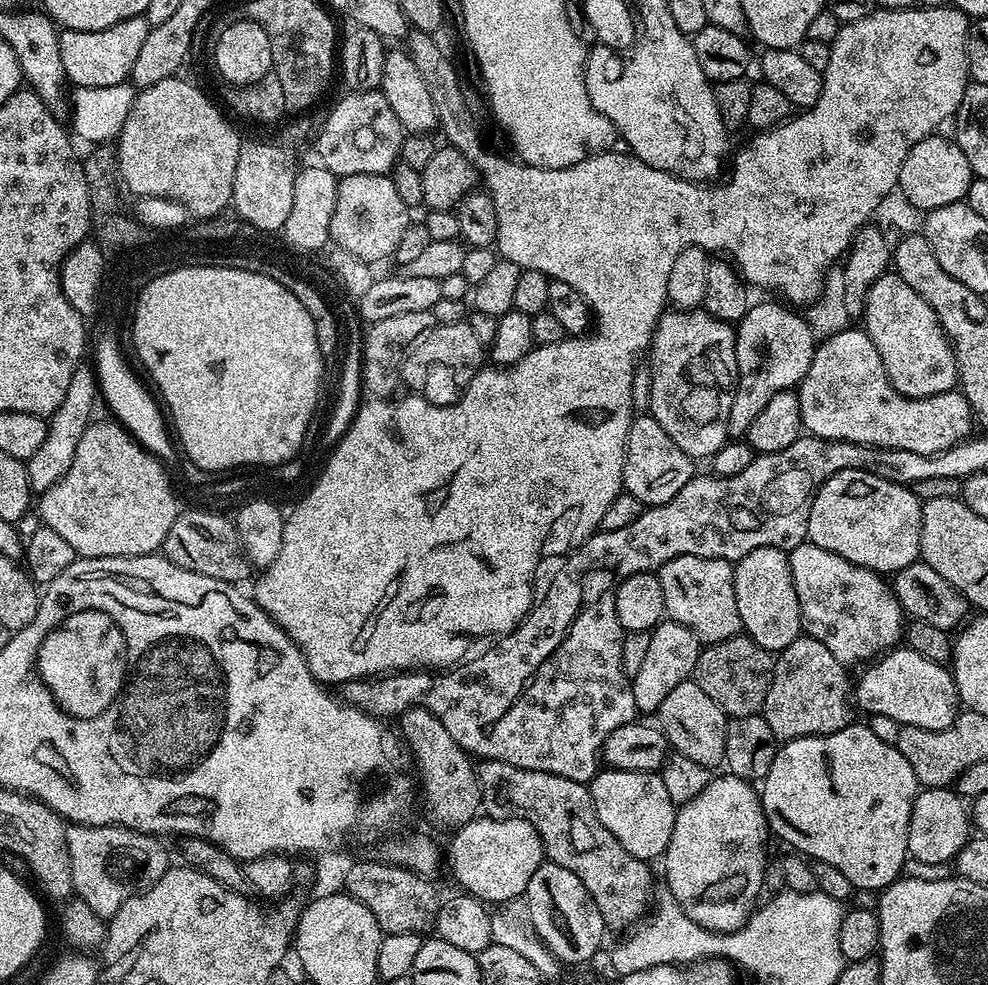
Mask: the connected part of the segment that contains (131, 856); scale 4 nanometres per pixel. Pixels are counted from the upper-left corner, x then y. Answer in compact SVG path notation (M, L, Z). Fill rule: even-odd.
M72 824L68 849L75 895L102 918L110 918L130 897L149 888L170 867L161 841L147 832L135 832L119 824Z

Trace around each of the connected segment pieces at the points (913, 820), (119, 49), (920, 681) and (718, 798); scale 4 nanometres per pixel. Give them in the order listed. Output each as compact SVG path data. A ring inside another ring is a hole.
M951 787L924 788L917 791L908 827L908 855L923 864L947 864L955 861L958 853L968 845L970 839L968 828L970 829L970 808L965 797L956 795Z
M135 16L118 22L106 30L70 30L59 33L62 66L69 81L77 89L92 87L117 87L127 81L132 74L132 67L141 53L142 42L150 29L144 16Z
M897 646L864 670L860 681L854 684L854 700L860 703L864 714L886 714L886 718L894 718L902 726L909 724L926 730L946 730L956 721L961 702L956 695L956 682L945 665L930 662L930 658L914 654L907 646Z
M731 774L712 778L707 786L696 796L681 803L676 809L676 821L674 830L670 834L668 848L663 854L664 876L668 879L668 888L671 899L678 902L678 906L691 920L698 922L706 930L714 932L714 926L718 926L718 932L728 932L730 926L730 914L728 914L728 896L734 898L736 892L730 886L726 886L726 906L724 906L724 888L710 888L710 882L706 886L706 864L710 864L710 848L712 844L720 844L718 840L770 840L770 829L768 819L764 816L764 805L760 803L760 798L755 788L749 781L738 778Z

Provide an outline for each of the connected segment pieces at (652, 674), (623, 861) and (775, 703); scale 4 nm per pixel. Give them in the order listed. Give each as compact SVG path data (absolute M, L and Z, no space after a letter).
M671 618L657 624L650 633L646 658L643 659L642 666L638 667L638 672L630 680L637 713L659 713L666 694L670 694L674 686L678 686L695 673L701 651L700 640L686 626L676 623Z
M480 760L475 770L483 811L494 820L509 820L512 816L529 820L534 830L538 830L545 857L570 870L586 886L609 933L614 934L611 924L620 924L620 916L610 916L610 910L618 914L618 910L626 910L626 904L647 904L646 896L654 896L649 861L630 855L622 842L602 826L588 784L497 760Z
M807 634L798 635L785 649L782 649L775 657L776 665L774 666L774 674L770 682L770 690L766 690L766 702L764 703L763 716L766 722L770 725L770 730L774 730L777 741L787 742L789 740L797 740L798 738L806 738L807 736L829 736L838 730L842 730L850 723L848 716L848 700L850 704L850 680L848 684L848 676L845 665L838 662L838 658L834 658L834 654L830 654L830 650L826 650L826 646L822 646L822 642L818 642L812 636Z

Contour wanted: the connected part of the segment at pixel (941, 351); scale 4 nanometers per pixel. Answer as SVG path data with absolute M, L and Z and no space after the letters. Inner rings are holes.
M885 274L870 286L868 297L865 298L862 327L874 342L890 382L903 396L937 396L943 392L951 392L957 387L956 352L948 341L948 335L942 330L926 298L910 290L910 286L906 286L900 276Z

